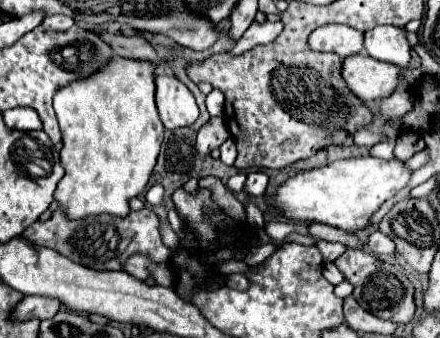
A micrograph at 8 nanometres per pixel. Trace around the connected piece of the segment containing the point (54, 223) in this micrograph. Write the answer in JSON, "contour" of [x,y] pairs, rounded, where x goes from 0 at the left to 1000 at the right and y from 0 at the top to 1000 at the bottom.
{"contour":[[[132,615],[114,651],[77,657],[64,680],[55,680],[50,704],[82,728],[105,728],[127,740],[132,751],[159,763],[164,775],[191,781],[218,799],[277,799],[277,781],[300,746],[336,751],[350,775],[377,775],[386,763],[386,740],[368,722],[364,704],[364,657],[345,615],[323,615],[314,627],[295,627],[282,645],[223,633],[200,639],[191,651],[159,651],[150,645],[145,621]]]}

